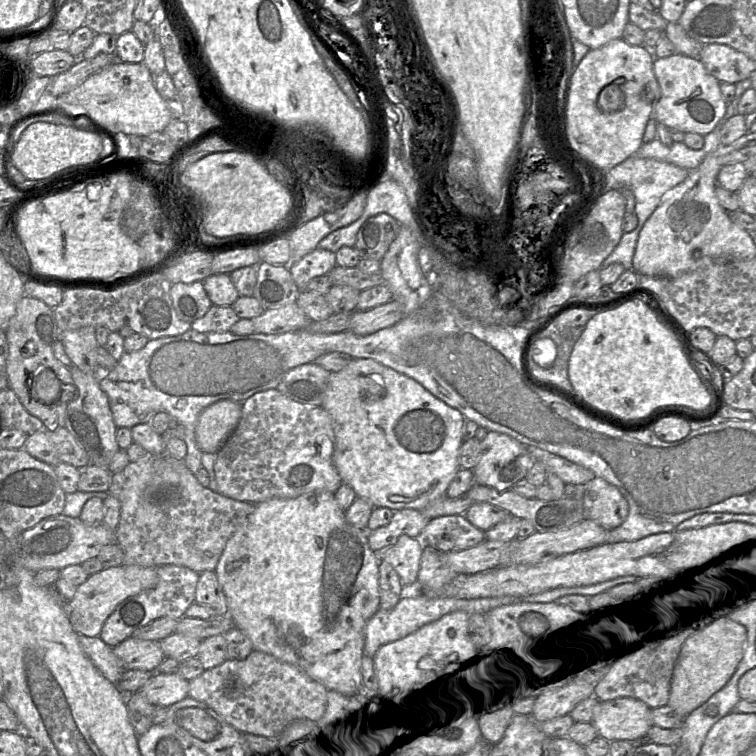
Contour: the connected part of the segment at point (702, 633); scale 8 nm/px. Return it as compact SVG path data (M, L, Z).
M715 615L702 629L690 637L681 648L676 661L670 687L668 706L682 718L705 703L723 688L739 665L747 641L747 630L727 617Z

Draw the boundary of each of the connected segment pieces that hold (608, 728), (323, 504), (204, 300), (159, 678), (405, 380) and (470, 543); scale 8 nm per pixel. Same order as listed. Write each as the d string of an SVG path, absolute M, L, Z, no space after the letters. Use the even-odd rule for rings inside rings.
M631 697L600 701L594 709L592 724L599 737L609 742L648 742L644 738L653 726L651 711L646 703Z
M308 492L295 498L272 498L255 504L255 510L241 527L229 538L218 560L214 572L227 605L227 615L234 627L251 641L253 650L264 652L276 659L294 665L311 679L321 683L329 692L335 692L349 701L364 697L361 666L364 656L365 626L380 609L379 562L380 554L373 552L368 544L368 531L350 525L345 512L337 504L334 494L329 492Z
M203 281L173 283L170 296L178 317L188 323L203 317L213 305L205 292Z
M156 674L137 691L154 706L170 707L188 697L189 681L178 674Z
M352 359L342 370L330 373L321 407L329 413L333 421L335 436L335 448L332 456L333 465L342 483L350 486L357 497L366 500L373 508L386 507L393 511L402 509L421 511L430 503L446 495L450 483L460 470L458 455L463 444L463 426L466 420L458 410L451 408L433 396L415 380L371 359Z
M463 515L431 519L420 535L424 546L441 553L463 551L485 541L485 532L473 526Z

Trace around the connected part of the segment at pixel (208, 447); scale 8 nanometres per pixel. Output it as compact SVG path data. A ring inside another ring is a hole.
M220 400L206 407L198 417L195 438L203 453L217 453L235 430L242 403Z

